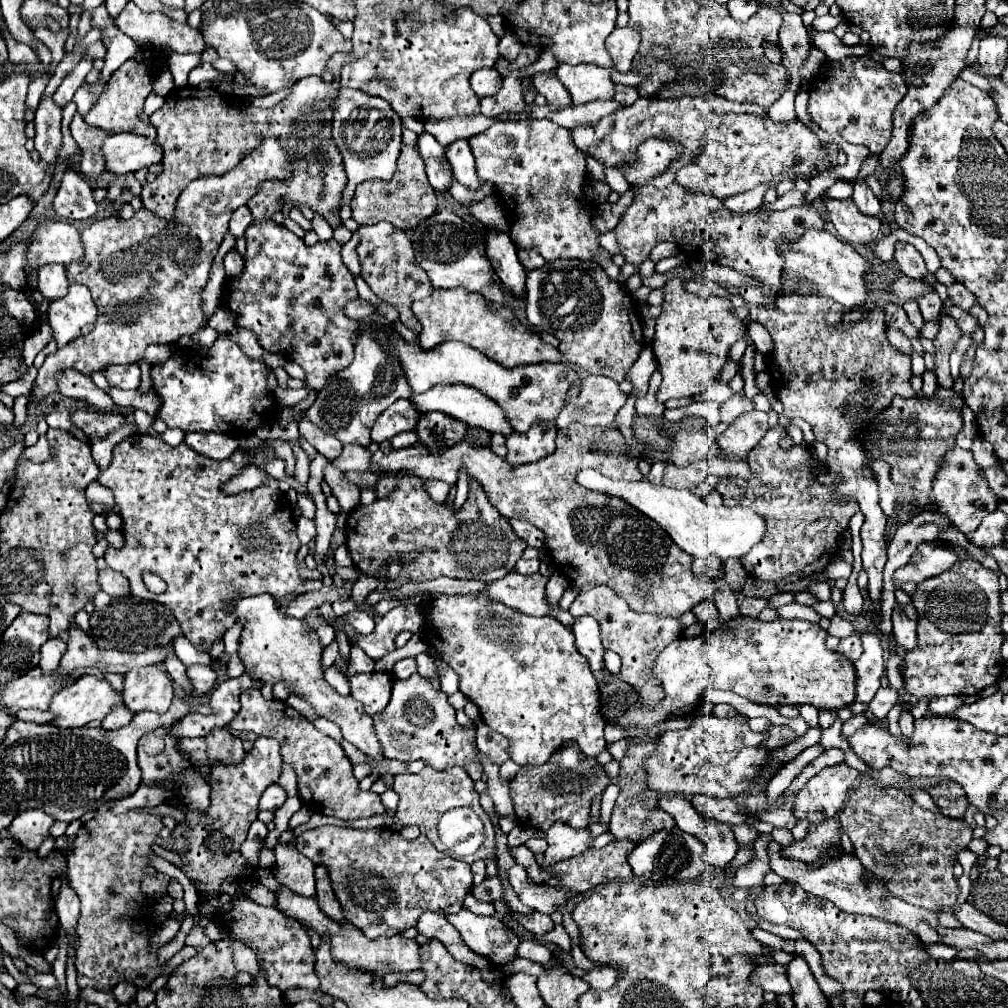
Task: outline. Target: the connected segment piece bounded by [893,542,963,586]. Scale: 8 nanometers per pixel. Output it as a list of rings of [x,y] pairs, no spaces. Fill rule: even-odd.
[[[925,542],[917,546],[917,552],[913,552],[909,564],[905,564],[895,572],[893,580],[897,586],[903,582],[919,584],[927,578],[947,572],[961,558],[963,556],[953,552],[949,546],[943,546],[939,542]]]

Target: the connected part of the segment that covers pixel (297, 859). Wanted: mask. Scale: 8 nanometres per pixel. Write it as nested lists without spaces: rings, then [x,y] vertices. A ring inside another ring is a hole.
[[[277,842],[275,846],[277,862],[273,866],[275,878],[287,886],[289,890],[297,892],[299,896],[315,896],[315,878],[313,870],[315,864],[303,856],[295,846]]]

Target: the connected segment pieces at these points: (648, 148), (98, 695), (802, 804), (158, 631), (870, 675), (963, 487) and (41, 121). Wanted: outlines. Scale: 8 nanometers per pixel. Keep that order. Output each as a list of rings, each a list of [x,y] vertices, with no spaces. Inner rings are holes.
[[[649,138],[641,144],[641,148],[637,148],[635,164],[625,164],[619,170],[631,186],[647,184],[653,176],[661,176],[661,172],[665,172],[669,164],[681,156],[681,152],[683,146],[675,140]]]
[[[81,676],[75,684],[55,694],[49,710],[55,714],[55,726],[77,728],[105,718],[117,704],[121,704],[121,694],[105,678]]]
[[[845,762],[823,768],[799,790],[795,798],[795,816],[813,824],[821,824],[825,818],[837,816],[845,806],[851,782],[855,782],[857,776],[859,772],[849,768]]]
[[[131,594],[113,598],[107,610],[95,610],[91,614],[89,624],[91,624],[89,636],[99,648],[121,650],[121,652],[145,652],[155,646],[165,646],[181,636],[181,628],[175,616],[171,616],[171,612],[165,606],[143,598],[135,598]]]
[[[863,634],[863,656],[853,662],[857,672],[857,698],[869,704],[879,690],[879,678],[885,674],[885,660],[883,660],[883,646],[877,634]]]
[[[959,446],[949,448],[943,460],[939,462],[939,470],[933,480],[933,498],[937,510],[943,512],[953,522],[953,526],[963,534],[973,532],[981,524],[981,520],[987,514],[995,512],[997,506],[1003,502],[1003,498],[989,488],[985,476],[981,474],[981,468],[973,460],[973,452],[963,450]]]
[[[45,98],[35,114],[35,150],[41,160],[53,164],[61,146],[61,108],[53,104],[53,98]]]

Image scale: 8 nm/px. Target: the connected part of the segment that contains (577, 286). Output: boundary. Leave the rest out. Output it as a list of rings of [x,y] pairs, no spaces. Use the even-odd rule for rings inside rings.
[[[555,260],[527,274],[527,320],[541,332],[549,332],[559,338],[559,352],[563,358],[587,370],[589,374],[609,376],[623,382],[625,372],[637,360],[643,348],[642,330],[633,330],[633,318],[637,316],[635,300],[615,280],[611,280],[599,264],[585,264],[581,260]]]

